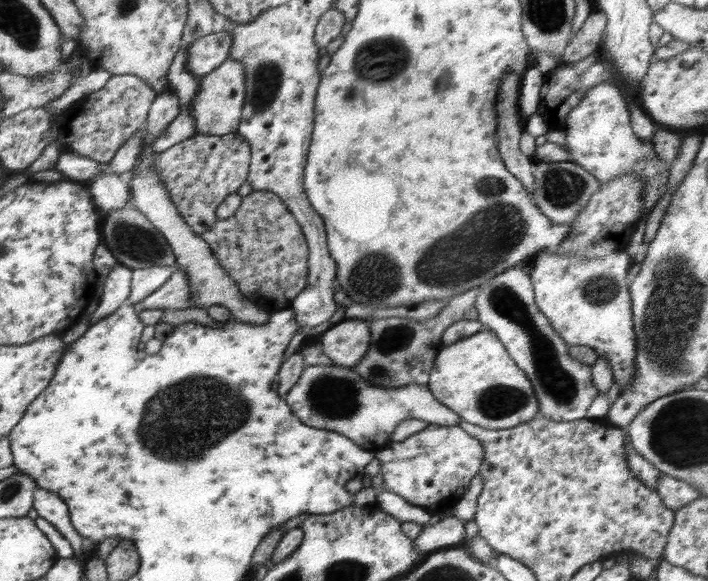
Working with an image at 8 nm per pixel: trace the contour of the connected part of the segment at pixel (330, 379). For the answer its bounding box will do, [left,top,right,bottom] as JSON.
[285,364,460,453]

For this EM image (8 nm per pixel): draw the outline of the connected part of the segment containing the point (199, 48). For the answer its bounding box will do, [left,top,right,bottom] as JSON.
[186,32,232,77]

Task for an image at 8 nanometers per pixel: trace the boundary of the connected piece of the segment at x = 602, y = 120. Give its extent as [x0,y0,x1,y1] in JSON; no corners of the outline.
[565,83,670,221]

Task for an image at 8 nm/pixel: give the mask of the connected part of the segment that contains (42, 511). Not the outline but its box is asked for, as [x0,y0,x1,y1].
[34,487,83,550]

